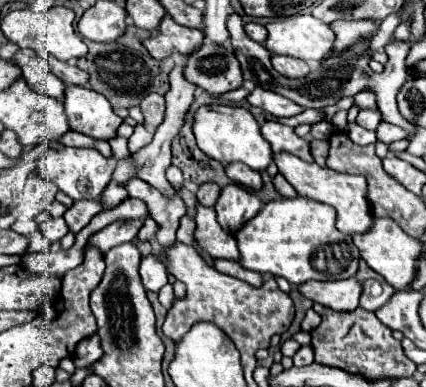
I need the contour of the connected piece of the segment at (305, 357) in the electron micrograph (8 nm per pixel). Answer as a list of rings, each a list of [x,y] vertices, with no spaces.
[[[301,346],[301,348],[297,350],[297,354],[293,356],[295,366],[307,366],[307,364],[311,364],[311,360],[313,360],[313,350],[311,350],[311,346]]]

